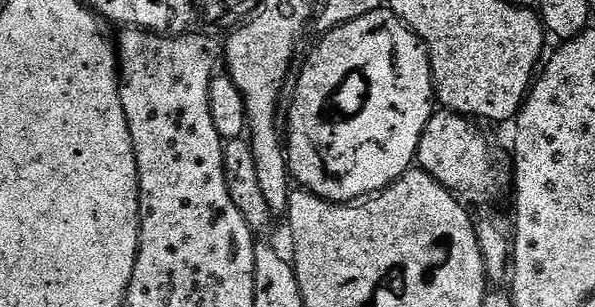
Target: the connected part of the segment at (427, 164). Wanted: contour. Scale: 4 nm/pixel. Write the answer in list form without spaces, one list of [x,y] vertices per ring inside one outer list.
[[[447,111],[433,112],[431,119],[426,123],[424,133],[420,136],[420,146],[416,149],[416,161],[419,168],[424,169],[438,183],[451,189],[457,195],[469,197],[476,201],[479,197],[496,197],[504,188],[510,185],[510,165],[504,162],[504,157],[484,138],[481,126],[475,120],[461,117],[459,113]]]

